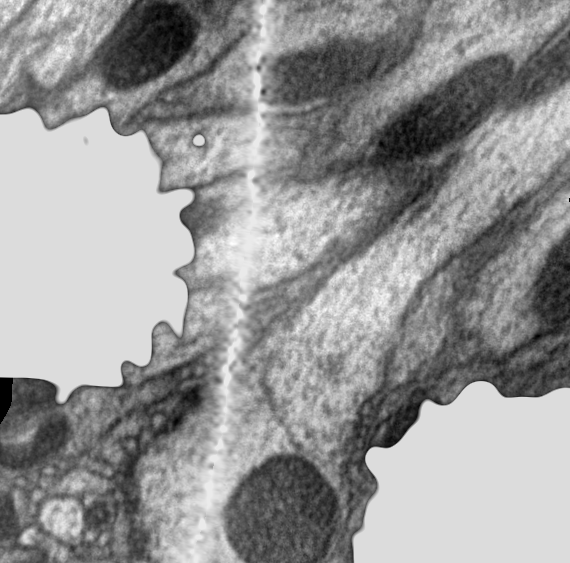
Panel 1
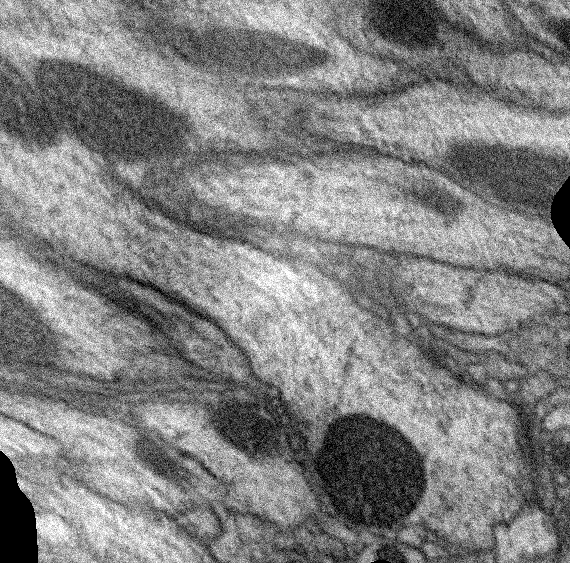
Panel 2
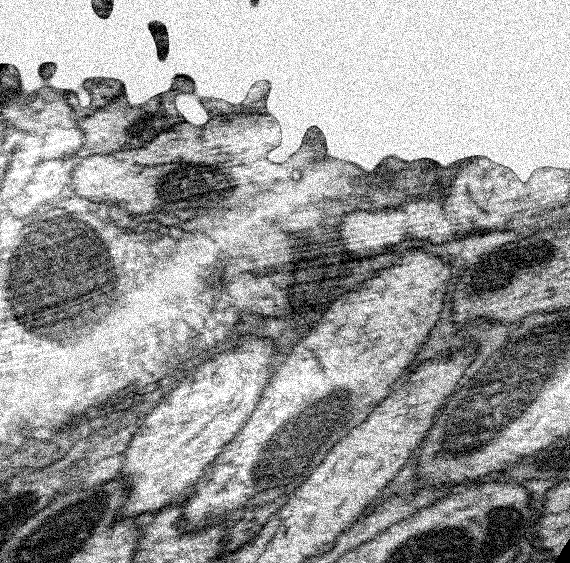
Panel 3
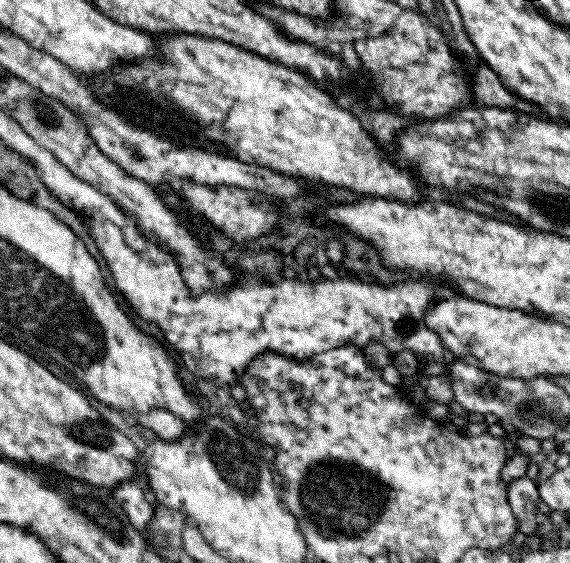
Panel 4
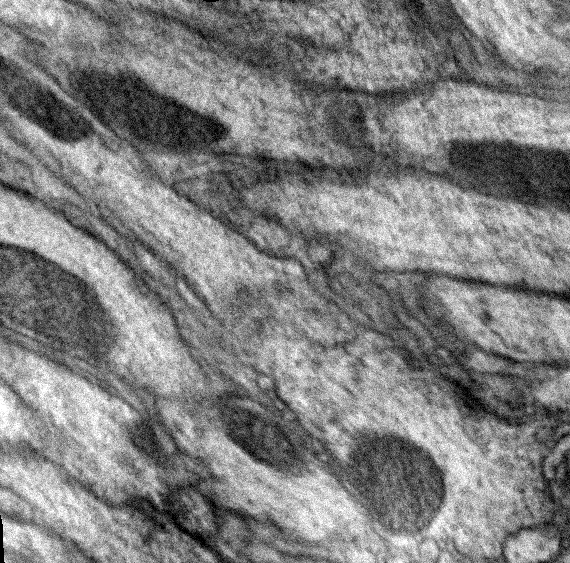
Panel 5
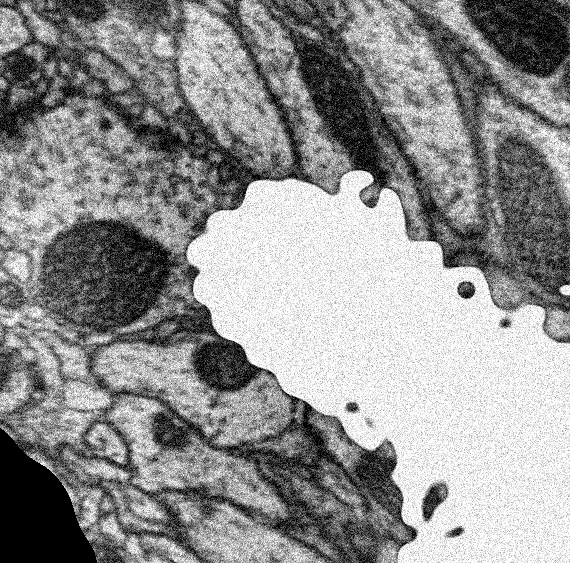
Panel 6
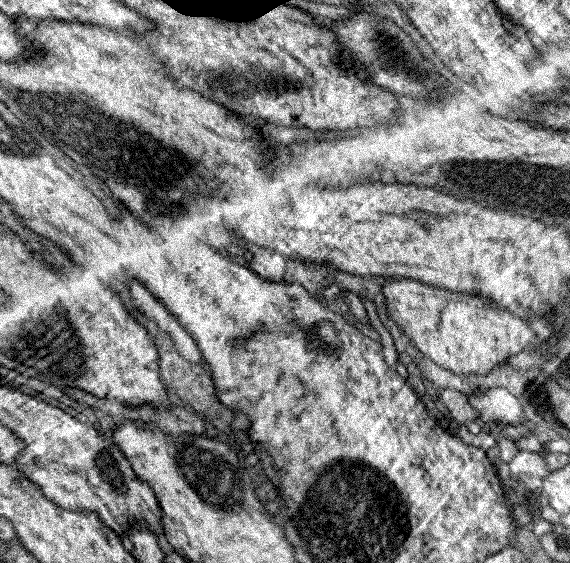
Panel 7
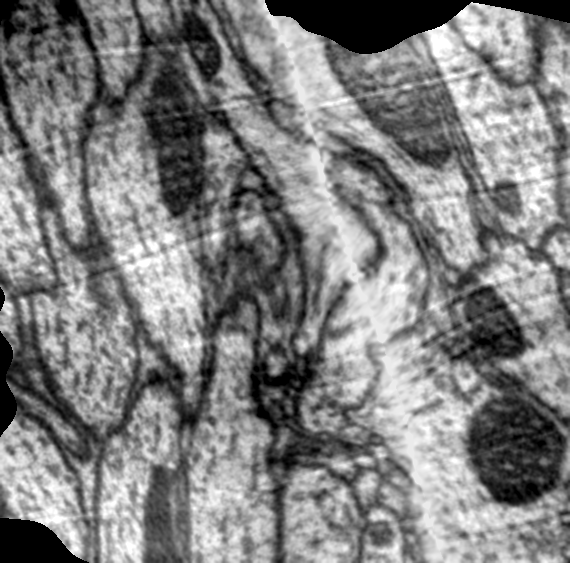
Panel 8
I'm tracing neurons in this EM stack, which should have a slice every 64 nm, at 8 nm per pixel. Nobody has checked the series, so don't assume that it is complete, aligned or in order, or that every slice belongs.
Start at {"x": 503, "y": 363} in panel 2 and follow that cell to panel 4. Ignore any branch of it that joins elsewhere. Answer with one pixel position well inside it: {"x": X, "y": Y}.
{"x": 437, "y": 388}

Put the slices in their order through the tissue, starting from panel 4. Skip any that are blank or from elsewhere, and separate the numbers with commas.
4, 8, 5, 7, 2, 1, 6, 3

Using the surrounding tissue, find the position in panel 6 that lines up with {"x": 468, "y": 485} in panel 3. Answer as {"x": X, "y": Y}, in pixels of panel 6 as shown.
{"x": 543, "y": 122}

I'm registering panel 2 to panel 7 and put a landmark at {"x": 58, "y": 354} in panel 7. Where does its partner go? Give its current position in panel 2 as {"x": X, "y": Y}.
{"x": 37, "y": 346}

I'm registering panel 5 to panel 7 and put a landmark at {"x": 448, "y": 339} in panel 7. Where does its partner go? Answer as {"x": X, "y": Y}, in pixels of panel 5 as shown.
{"x": 502, "y": 330}

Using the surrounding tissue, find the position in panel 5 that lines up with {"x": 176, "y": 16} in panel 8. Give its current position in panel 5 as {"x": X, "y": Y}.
{"x": 33, "y": 86}

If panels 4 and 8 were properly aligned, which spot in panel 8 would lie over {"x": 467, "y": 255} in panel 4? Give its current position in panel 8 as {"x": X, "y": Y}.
{"x": 228, "y": 505}

